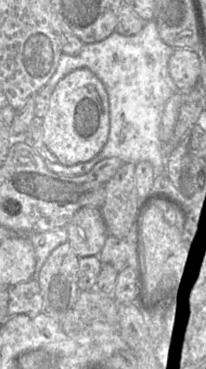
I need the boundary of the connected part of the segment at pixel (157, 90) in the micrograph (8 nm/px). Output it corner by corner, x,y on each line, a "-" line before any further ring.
156,20
144,23
143,29
132,36
114,31
102,41
83,44
77,55
62,53
55,73
47,82
51,93
57,83
75,69
90,70
103,84
109,103
110,128
108,139
100,152
91,160
72,166
45,162
49,170
65,176
88,173
102,159
116,157
123,163
149,162
156,175
165,174
165,160
169,149
176,145
164,145
159,138
161,117
165,104
176,89
168,73
168,61
174,50
160,38

